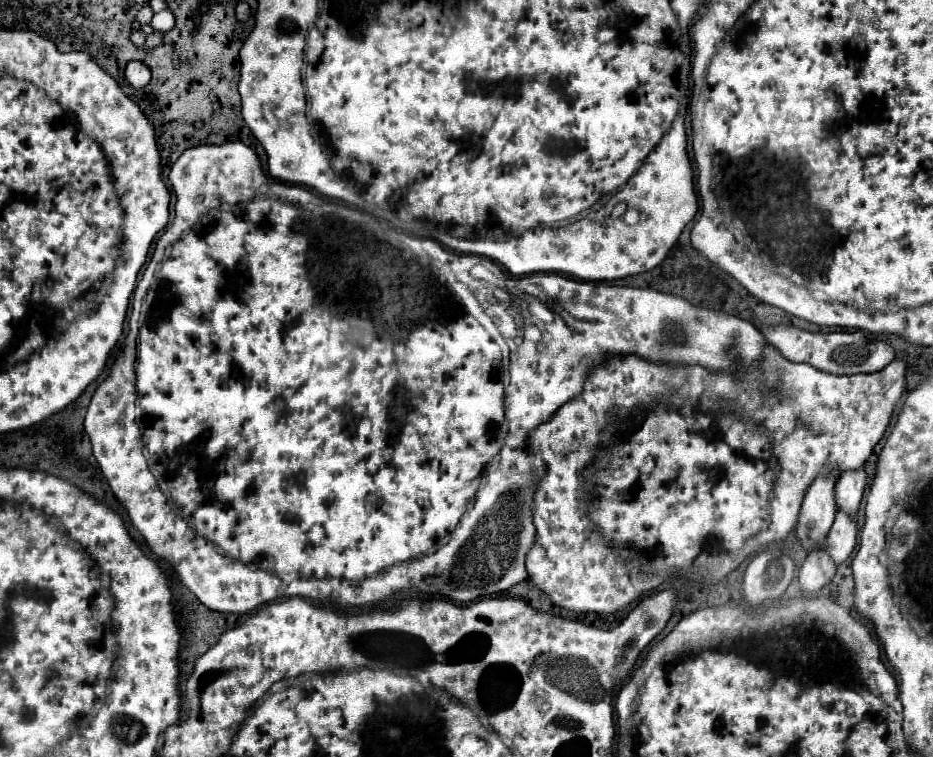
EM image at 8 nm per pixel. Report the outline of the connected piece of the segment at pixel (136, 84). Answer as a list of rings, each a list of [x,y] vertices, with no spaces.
[[[129,62],[125,68],[125,78],[133,88],[143,88],[151,80],[151,72],[143,62]]]

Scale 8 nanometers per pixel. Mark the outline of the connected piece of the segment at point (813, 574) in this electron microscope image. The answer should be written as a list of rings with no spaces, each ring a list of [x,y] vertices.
[[[823,548],[811,550],[799,570],[799,584],[805,592],[817,592],[835,576],[835,564]]]

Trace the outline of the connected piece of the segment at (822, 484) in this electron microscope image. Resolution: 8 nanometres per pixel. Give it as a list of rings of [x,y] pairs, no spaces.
[[[835,472],[817,476],[805,494],[805,500],[803,500],[801,512],[799,512],[797,536],[807,550],[823,546],[825,536],[835,520],[837,478],[839,476]]]

